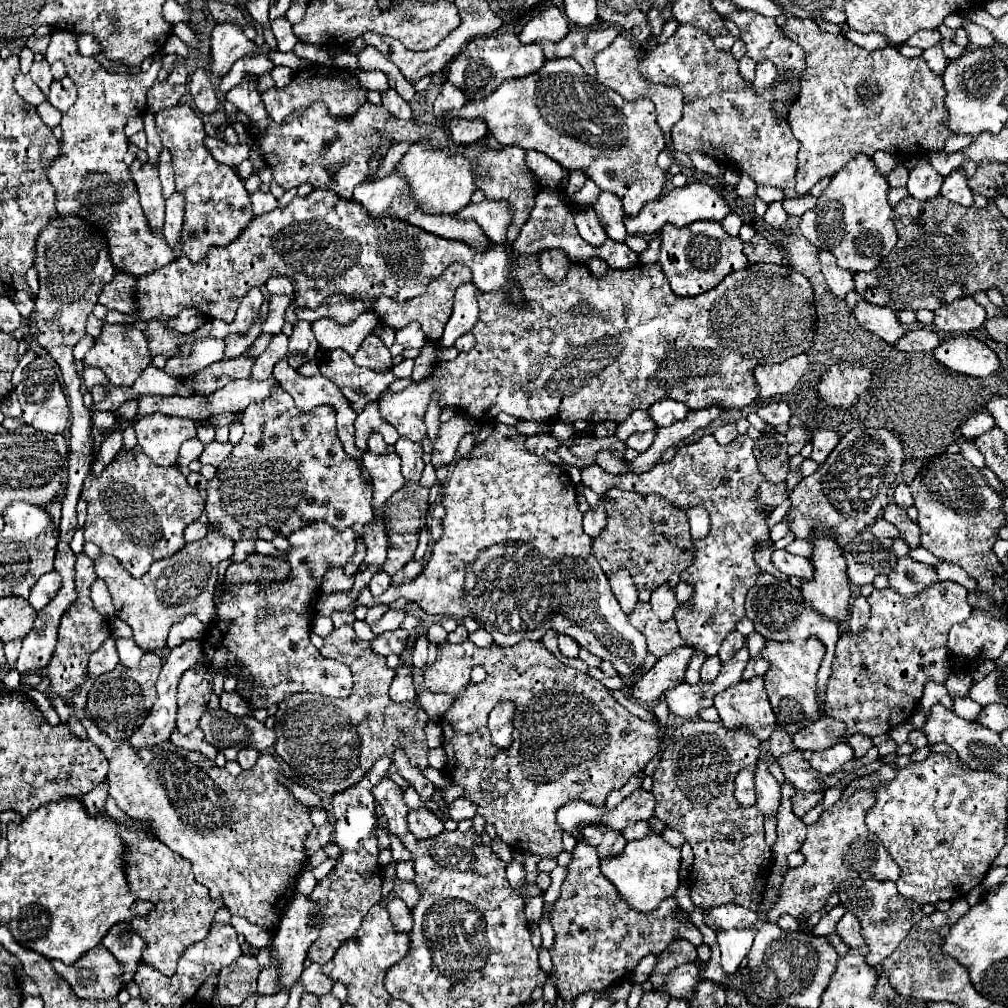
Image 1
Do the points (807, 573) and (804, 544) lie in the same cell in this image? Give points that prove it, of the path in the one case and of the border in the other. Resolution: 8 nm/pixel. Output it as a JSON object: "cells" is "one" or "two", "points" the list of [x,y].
{"cells":"two","points":[[786,549],[790,553],[811,558]]}

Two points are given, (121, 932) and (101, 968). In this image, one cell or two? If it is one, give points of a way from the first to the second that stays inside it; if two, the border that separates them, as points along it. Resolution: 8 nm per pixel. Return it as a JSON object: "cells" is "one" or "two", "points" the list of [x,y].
{"cells":"two","points":[[102,945],[120,963],[122,968],[120,979],[124,987]]}

